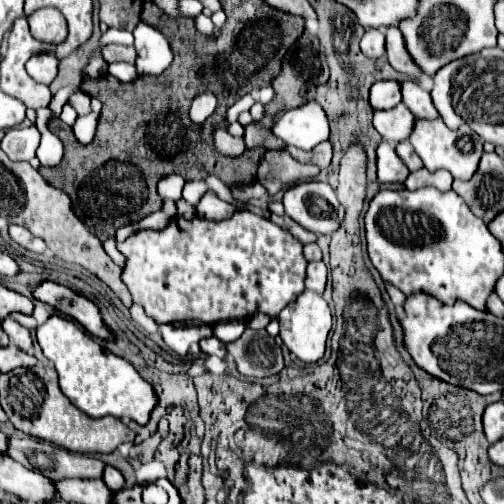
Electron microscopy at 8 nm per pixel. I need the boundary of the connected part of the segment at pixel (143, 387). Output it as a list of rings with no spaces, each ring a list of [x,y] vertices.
[[[52,315],[44,325],[38,327],[38,343],[60,375],[62,393],[80,411],[90,417],[114,415],[118,419],[128,417],[140,425],[148,423],[150,411],[156,405],[152,385],[146,383],[128,361],[106,353],[90,335],[80,329],[78,323],[60,315]]]

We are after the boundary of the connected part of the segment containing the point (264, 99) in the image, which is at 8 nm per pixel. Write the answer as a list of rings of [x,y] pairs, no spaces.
[[[271,84],[267,85],[264,88],[255,89],[250,94],[257,102],[264,104],[272,101],[275,96],[275,92]]]

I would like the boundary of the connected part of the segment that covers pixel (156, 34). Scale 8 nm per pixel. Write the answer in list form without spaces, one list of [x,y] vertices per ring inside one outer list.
[[[138,23],[134,29],[134,47],[138,53],[138,75],[160,75],[172,63],[172,47],[164,35],[148,23]]]

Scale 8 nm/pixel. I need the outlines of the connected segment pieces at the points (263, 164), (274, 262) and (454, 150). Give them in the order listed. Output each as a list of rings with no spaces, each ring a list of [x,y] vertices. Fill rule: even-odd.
[[[286,149],[266,151],[260,157],[256,183],[260,183],[270,197],[274,197],[282,187],[314,179],[318,173],[320,173],[320,167],[294,161]]]
[[[240,211],[224,221],[200,217],[192,221],[172,219],[164,231],[138,231],[124,243],[118,243],[118,249],[126,255],[124,283],[128,285],[134,303],[140,303],[158,323],[202,321],[214,325],[218,321],[242,319],[254,313],[276,317],[282,307],[304,291],[306,259],[302,255],[302,243],[270,219],[250,211]]]
[[[416,119],[416,127],[412,131],[410,143],[416,149],[416,153],[420,155],[420,159],[424,161],[424,167],[428,171],[434,173],[438,169],[446,169],[456,179],[462,179],[462,181],[472,179],[472,175],[478,169],[480,157],[484,153],[484,149],[482,149],[484,141],[468,125],[460,125],[460,129],[452,131],[440,119],[432,119],[432,121],[428,121],[428,119]]]

